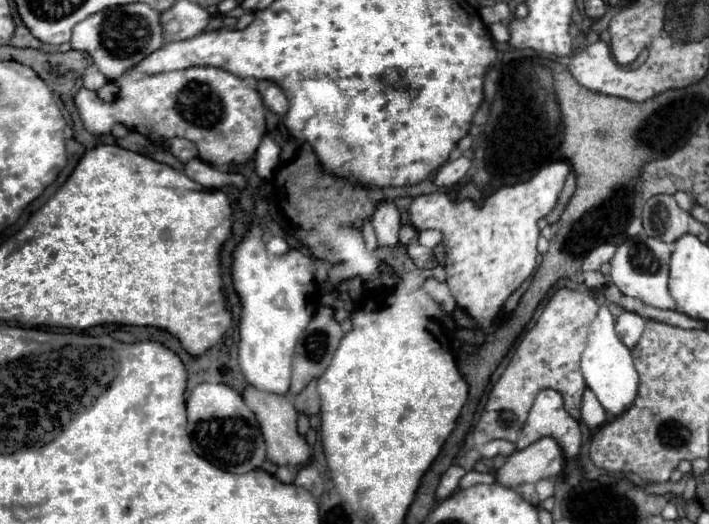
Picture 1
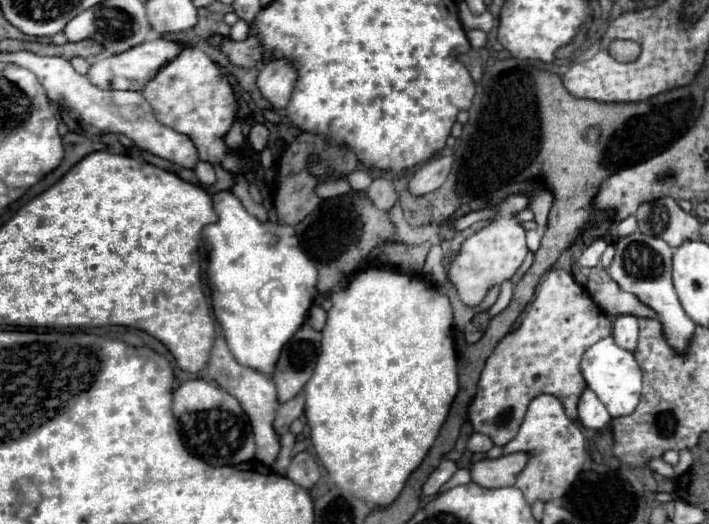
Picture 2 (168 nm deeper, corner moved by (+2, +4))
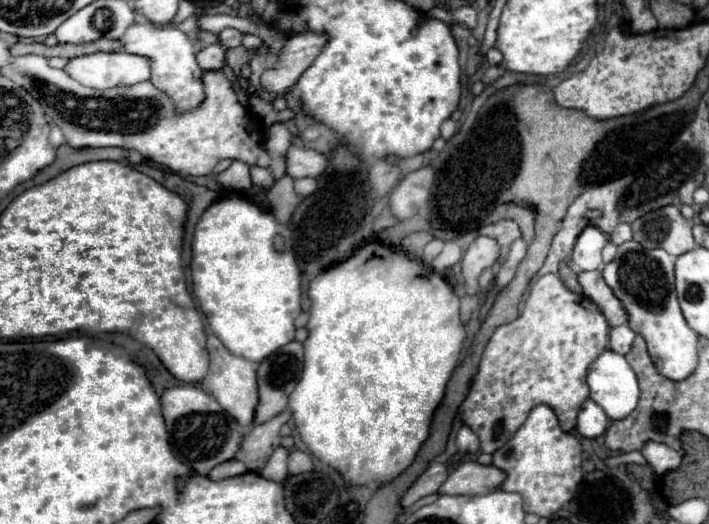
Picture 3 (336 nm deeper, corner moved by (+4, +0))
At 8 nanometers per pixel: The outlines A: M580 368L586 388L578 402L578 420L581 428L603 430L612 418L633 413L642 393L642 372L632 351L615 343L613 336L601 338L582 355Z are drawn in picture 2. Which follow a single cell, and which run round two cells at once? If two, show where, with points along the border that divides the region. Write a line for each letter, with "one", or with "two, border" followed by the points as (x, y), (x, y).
A: two, border (586, 387), (588, 386), (593, 391), (611, 418)

